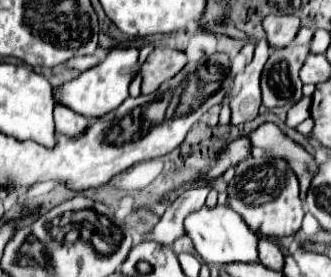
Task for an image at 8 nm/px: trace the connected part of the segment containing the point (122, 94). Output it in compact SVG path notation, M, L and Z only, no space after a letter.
M130 46L130 48L112 48L100 64L82 72L76 80L54 88L54 100L70 106L74 112L78 112L86 118L100 118L102 114L108 114L110 110L118 108L130 96L128 86L140 70L138 54L140 54L140 50L134 48L134 46Z

